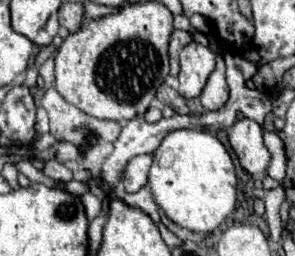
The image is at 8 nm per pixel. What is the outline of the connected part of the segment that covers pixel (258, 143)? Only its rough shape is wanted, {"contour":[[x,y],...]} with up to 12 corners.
{"contour":[[232,125],[228,141],[244,171],[262,173],[270,151],[262,127]]}

